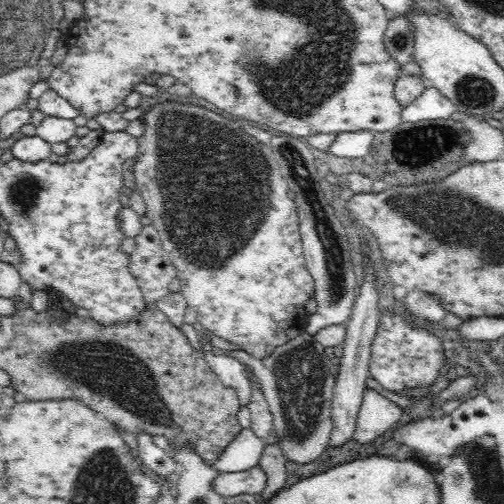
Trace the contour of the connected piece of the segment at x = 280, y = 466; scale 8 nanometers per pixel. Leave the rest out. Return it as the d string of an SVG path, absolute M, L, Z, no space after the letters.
M266 445L262 458L261 470L267 474L267 485L264 493L264 502L270 500L272 494L276 494L278 490L288 486L287 468L288 461L282 455L282 450L276 445Z

